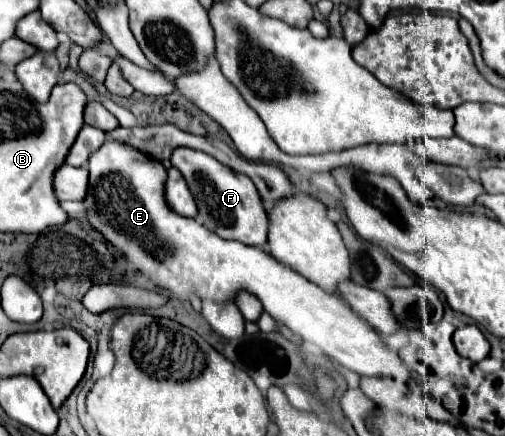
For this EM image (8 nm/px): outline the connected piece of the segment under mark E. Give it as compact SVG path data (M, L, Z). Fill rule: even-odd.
M107 137L103 147L91 155L87 169L89 191L85 203L91 225L125 253L127 261L159 289L179 299L189 299L195 293L201 299L215 299L219 303L227 299L233 301L237 291L247 289L259 297L275 321L285 323L303 341L317 345L325 355L353 373L361 377L391 377L403 383L417 381L417 373L381 341L363 317L353 313L347 303L341 303L339 297L325 293L261 249L239 241L225 241L195 219L175 215L167 203L163 203L163 179L167 171L161 161L143 155L123 141Z

